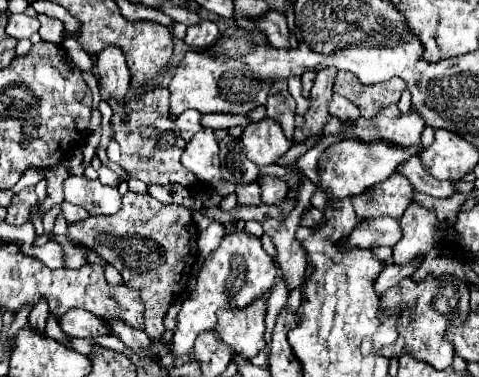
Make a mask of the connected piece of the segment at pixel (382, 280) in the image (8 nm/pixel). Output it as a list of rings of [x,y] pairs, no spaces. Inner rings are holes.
[[[419,262],[415,264],[415,266],[387,266],[387,268],[383,268],[383,272],[377,276],[377,280],[375,280],[375,292],[381,296],[381,294],[385,294],[391,286],[395,286],[397,282],[401,282],[403,278],[407,278],[407,276],[411,276],[415,270],[417,270],[417,266],[419,266]]]

